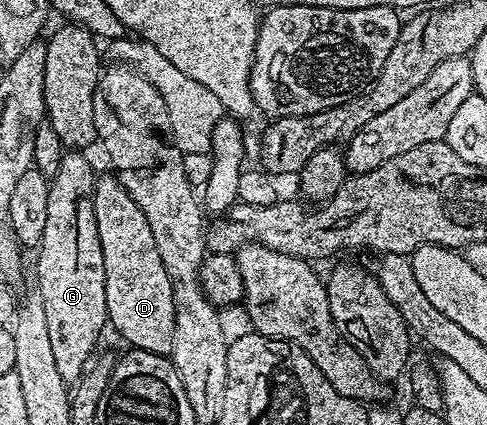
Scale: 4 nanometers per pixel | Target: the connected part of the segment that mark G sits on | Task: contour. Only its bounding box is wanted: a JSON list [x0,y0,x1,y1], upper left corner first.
[36,151,107,383]

